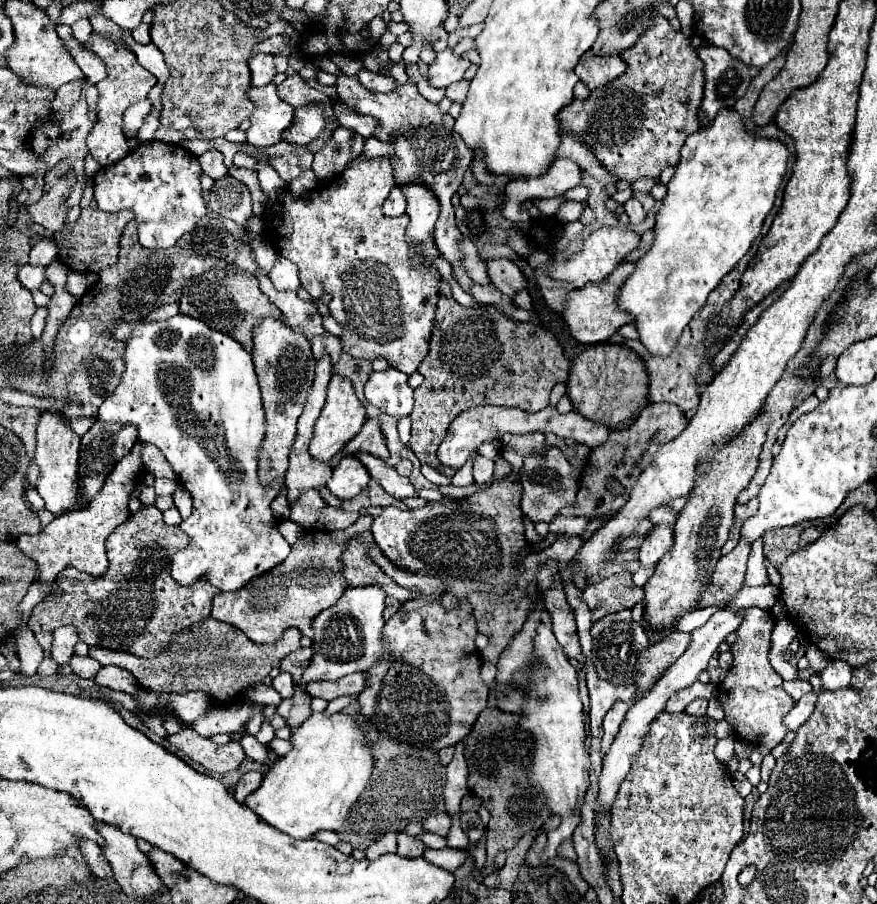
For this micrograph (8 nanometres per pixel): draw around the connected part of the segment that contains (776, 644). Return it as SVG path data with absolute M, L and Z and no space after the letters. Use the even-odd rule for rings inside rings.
M787 618L776 621L771 635L770 664L774 666L774 670L784 680L796 678L796 674L798 674L798 668L786 666L786 662L780 656L782 650L786 650L790 646L790 642L792 642L794 636L798 636L798 627L792 621Z

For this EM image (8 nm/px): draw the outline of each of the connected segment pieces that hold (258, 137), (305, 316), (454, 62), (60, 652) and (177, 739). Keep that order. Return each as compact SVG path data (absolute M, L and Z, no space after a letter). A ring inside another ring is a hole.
M276 86L250 88L248 98L254 102L250 114L250 128L246 130L246 142L256 148L268 148L282 140L282 132L292 124L294 110L278 94Z
M256 270L256 278L260 282L260 290L278 306L278 310L284 316L284 322L290 328L300 330L308 340L310 340L310 336L326 334L326 330L322 328L322 316L318 314L316 306L312 302L304 302L292 290L286 290L286 292L276 290L264 270Z
M442 50L428 66L428 82L432 88L448 88L450 84L464 78L464 72L470 68L470 64L470 60L456 58L452 50Z
M62 626L54 630L54 642L52 642L52 658L62 666L66 664L74 654L74 644L78 642L78 630L74 626Z
M182 728L178 734L168 736L168 742L172 746L176 746L178 750L182 750L190 760L194 760L194 762L202 764L206 770L218 772L218 774L226 774L226 772L238 768L246 756L242 746L236 740L220 746L220 744L214 744L210 738L198 736L190 728Z

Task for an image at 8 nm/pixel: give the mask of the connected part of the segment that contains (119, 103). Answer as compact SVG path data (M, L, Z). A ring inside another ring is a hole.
M96 32L90 34L88 42L90 42L90 50L96 56L100 56L100 60L104 62L108 76L102 82L96 84L96 88L98 88L98 100L96 100L98 122L90 130L90 134L86 138L86 144L88 144L88 150L90 150L92 158L96 162L100 162L100 166L110 166L110 164L116 164L118 160L122 160L128 154L126 138L122 134L122 112L130 104L146 98L150 88L156 84L156 78L138 64L134 52L128 50L126 46L122 46L122 44L102 36L102 34L96 34Z

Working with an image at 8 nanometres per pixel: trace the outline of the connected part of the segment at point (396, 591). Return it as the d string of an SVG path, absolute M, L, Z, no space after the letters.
M364 532L360 536L354 536L350 544L346 544L346 552L342 554L340 562L344 566L342 574L348 582L348 586L366 586L366 584L378 584L384 588L384 592L398 602L410 600L410 590L394 584L392 578L388 578L372 560L368 560L366 552L374 544L372 534Z

